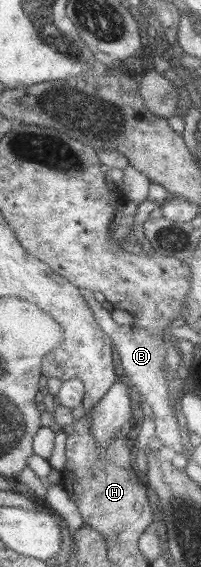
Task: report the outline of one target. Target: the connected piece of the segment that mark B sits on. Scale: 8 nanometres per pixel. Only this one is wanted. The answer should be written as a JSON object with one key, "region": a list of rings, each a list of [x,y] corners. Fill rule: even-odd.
{"region":[[[86,294],[87,304],[91,307],[94,319],[107,337],[112,341],[123,369],[123,379],[127,384],[133,385],[143,402],[151,407],[154,415],[155,436],[160,440],[160,444],[173,450],[175,454],[183,455],[183,445],[181,444],[181,434],[176,417],[171,412],[171,406],[167,402],[168,390],[165,384],[165,377],[161,372],[161,367],[165,362],[165,338],[153,338],[148,330],[131,325],[119,325],[111,319],[110,312],[103,309],[100,302],[95,301],[93,296]]]}

